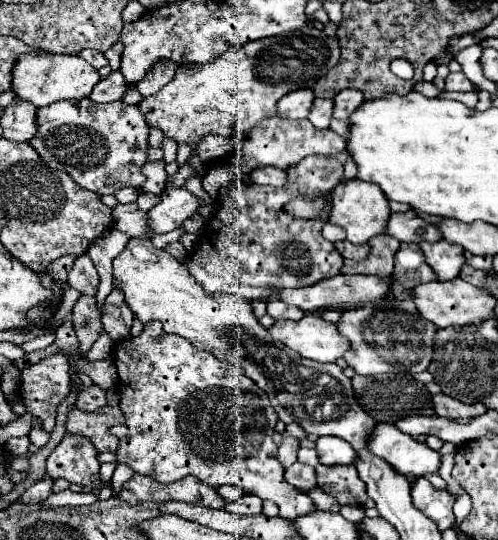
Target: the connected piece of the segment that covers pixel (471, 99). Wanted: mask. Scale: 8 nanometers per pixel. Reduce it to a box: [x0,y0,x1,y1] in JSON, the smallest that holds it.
[442,91,478,107]

